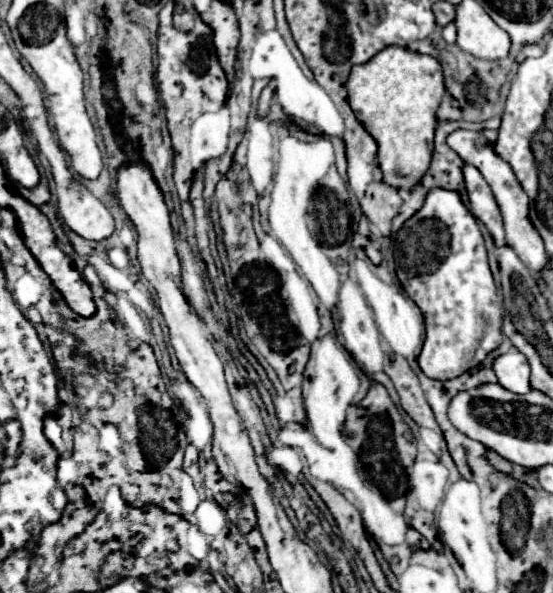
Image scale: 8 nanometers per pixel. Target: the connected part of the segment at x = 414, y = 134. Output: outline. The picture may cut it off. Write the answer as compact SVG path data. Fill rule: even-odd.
M390 45L368 63L354 65L346 87L352 111L378 143L384 181L398 189L414 189L424 177L434 151L436 111L446 93L442 65L432 55Z

